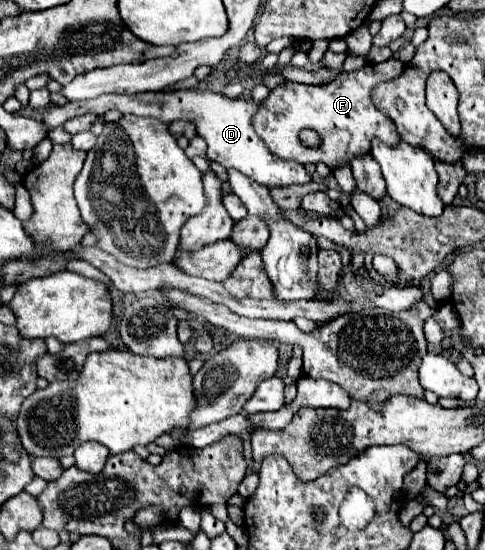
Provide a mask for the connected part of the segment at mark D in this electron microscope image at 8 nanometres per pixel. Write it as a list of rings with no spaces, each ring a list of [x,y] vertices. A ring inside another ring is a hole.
[[[184,89],[184,91],[174,91],[174,93],[164,93],[164,91],[156,91],[156,93],[136,93],[136,95],[100,95],[96,99],[88,99],[88,101],[72,101],[66,103],[62,107],[52,107],[44,113],[42,123],[46,125],[46,129],[54,129],[60,127],[62,123],[66,123],[72,117],[80,117],[86,113],[94,113],[94,115],[104,115],[108,109],[118,109],[120,113],[132,113],[132,115],[144,115],[144,117],[154,117],[160,119],[162,123],[172,123],[176,119],[190,119],[196,123],[198,127],[198,135],[206,139],[208,143],[208,159],[216,161],[220,165],[224,165],[226,169],[234,167],[240,173],[248,175],[250,179],[266,185],[266,187],[284,187],[284,185],[292,185],[292,183],[310,183],[312,175],[304,169],[304,165],[296,163],[296,161],[288,161],[288,159],[280,159],[278,155],[272,155],[266,147],[266,143],[256,135],[254,127],[252,127],[252,119],[258,111],[260,103],[252,101],[252,99],[226,99],[220,93],[212,93],[208,89],[204,91],[192,91],[192,89]]]

